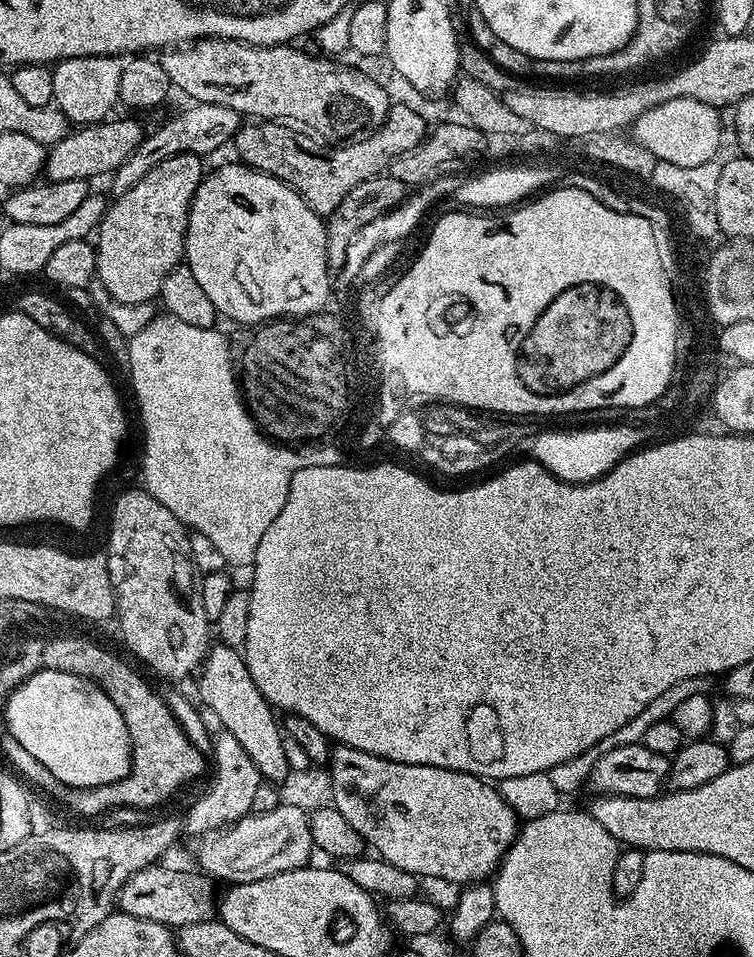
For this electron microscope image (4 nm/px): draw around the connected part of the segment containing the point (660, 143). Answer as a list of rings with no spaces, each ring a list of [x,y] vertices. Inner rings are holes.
[[[672,99],[640,115],[632,126],[632,134],[657,160],[672,162],[676,166],[702,166],[719,155],[719,116],[719,111],[711,104],[696,99]]]

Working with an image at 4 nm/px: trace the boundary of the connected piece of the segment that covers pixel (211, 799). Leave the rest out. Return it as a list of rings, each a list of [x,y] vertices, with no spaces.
[[[221,731],[220,737],[216,740],[216,745],[210,752],[210,760],[216,763],[216,773],[212,776],[212,789],[197,802],[192,808],[192,813],[186,820],[186,828],[195,834],[208,834],[213,830],[219,830],[227,825],[240,820],[252,812],[254,806],[254,793],[258,791],[258,786],[262,782],[262,777],[258,766],[250,760],[250,754],[242,750],[242,742],[234,738],[234,734]]]

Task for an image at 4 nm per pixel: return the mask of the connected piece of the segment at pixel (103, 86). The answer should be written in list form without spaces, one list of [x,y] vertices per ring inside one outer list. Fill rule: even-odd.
[[[75,56],[61,60],[52,68],[52,95],[55,107],[76,126],[96,126],[107,121],[112,107],[117,107],[120,95],[118,81],[122,79],[122,63],[116,56]]]

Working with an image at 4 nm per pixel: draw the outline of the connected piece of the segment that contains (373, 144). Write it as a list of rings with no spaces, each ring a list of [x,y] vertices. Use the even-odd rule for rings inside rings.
[[[393,103],[383,124],[373,127],[369,136],[361,135],[337,147],[340,148],[337,152],[307,152],[296,141],[297,129],[288,122],[245,123],[236,131],[234,145],[239,163],[288,184],[307,202],[310,210],[327,218],[340,205],[342,198],[346,198],[346,194],[358,186],[358,182],[381,175],[388,163],[398,158],[398,154],[418,146],[429,128],[430,124],[424,121],[422,113],[415,112],[408,104]]]

